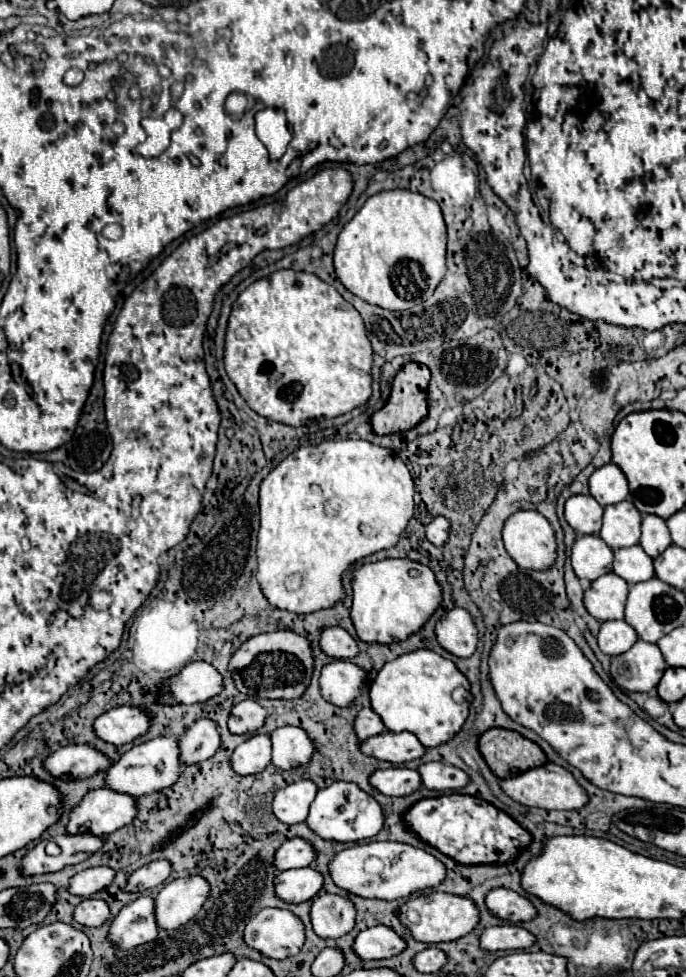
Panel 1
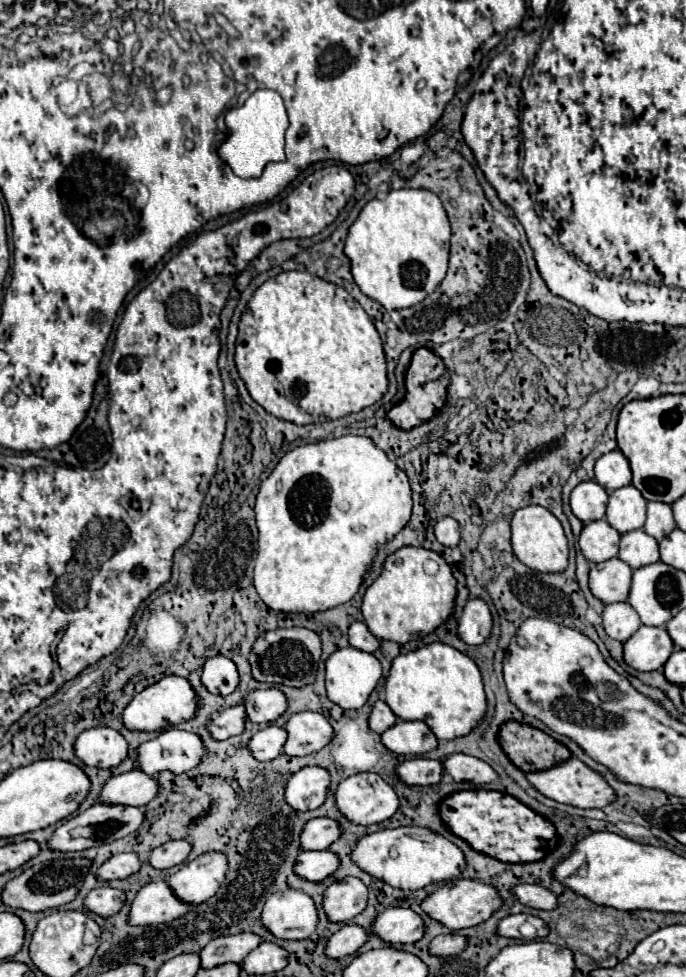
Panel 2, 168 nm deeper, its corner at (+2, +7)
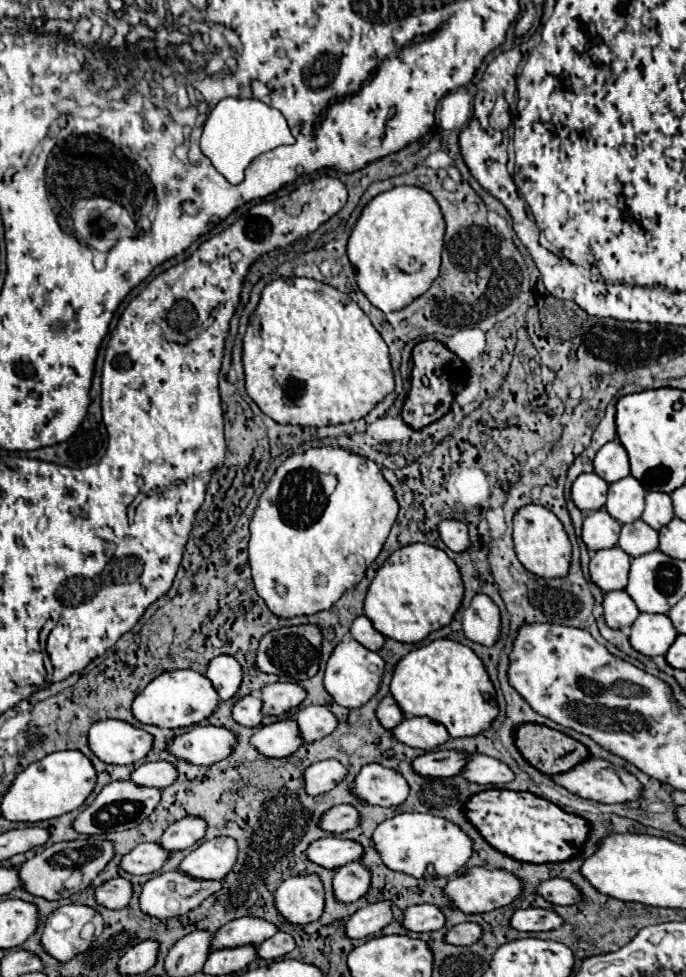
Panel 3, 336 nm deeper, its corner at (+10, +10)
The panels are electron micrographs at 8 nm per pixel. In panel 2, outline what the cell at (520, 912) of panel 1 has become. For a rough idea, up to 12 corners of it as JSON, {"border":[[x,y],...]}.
{"border":[[518,884],[512,894],[520,904],[556,908],[556,896],[536,884]]}

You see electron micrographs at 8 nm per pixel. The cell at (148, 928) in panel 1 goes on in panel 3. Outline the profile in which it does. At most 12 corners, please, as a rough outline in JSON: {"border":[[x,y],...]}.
{"border":[[180,871],[144,883],[140,909],[160,919],[198,907],[222,881]]}

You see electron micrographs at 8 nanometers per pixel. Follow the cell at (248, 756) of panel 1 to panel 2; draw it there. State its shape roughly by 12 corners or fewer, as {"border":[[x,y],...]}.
{"border":[[266,726],[250,738],[256,760],[282,754],[284,728]]}

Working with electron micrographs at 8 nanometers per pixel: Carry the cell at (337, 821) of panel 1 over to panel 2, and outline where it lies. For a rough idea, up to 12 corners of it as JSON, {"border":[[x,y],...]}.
{"border":[[354,774],[334,790],[352,824],[380,824],[398,810],[378,774]]}

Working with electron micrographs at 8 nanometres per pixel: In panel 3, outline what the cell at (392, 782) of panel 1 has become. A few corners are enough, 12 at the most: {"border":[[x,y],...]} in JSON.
{"border":[[432,751],[414,759],[424,777],[460,775],[466,751]]}

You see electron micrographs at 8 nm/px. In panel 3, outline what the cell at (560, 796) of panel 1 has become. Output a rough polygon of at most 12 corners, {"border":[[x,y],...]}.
{"border":[[588,759],[552,777],[598,803],[626,803],[642,783],[610,761]]}

